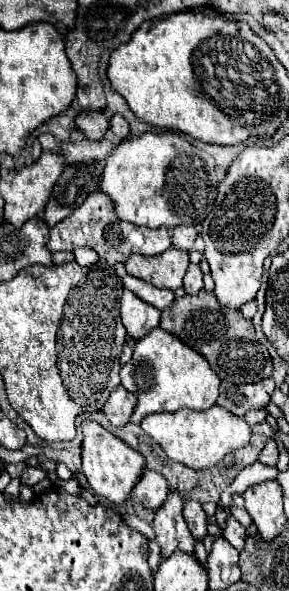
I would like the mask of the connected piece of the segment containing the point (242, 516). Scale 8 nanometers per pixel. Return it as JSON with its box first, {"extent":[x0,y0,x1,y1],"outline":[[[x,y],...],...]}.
{"extent":[231,495,253,527],"outline":[[[235,495],[233,501],[231,501],[231,515],[243,525],[243,527],[249,527],[253,521],[249,517],[249,513],[245,511],[245,505],[243,505],[243,497],[241,495]]]}

